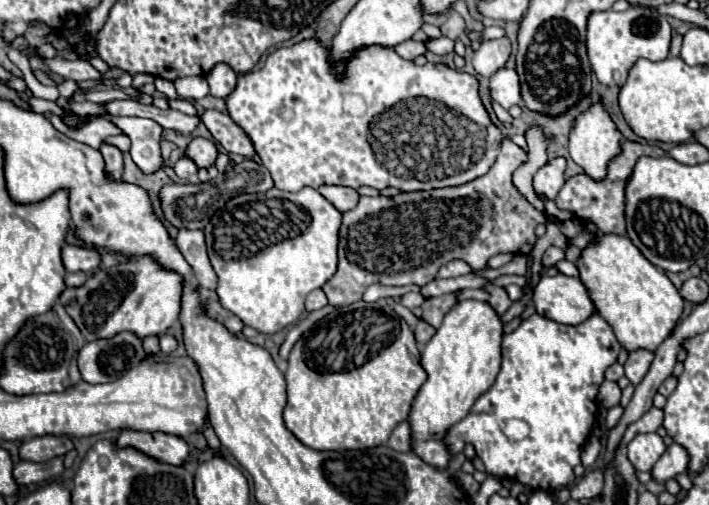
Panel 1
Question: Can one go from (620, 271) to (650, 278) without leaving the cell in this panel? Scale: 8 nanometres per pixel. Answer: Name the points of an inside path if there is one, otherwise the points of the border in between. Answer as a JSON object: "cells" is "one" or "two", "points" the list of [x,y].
{"cells":"one","points":[[640,263]]}

